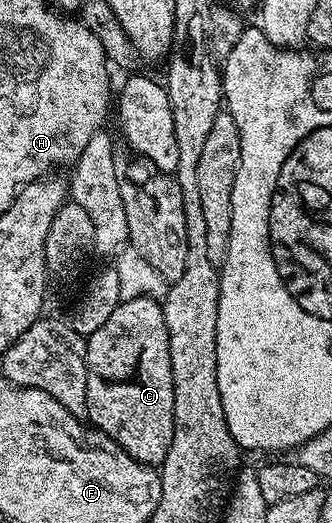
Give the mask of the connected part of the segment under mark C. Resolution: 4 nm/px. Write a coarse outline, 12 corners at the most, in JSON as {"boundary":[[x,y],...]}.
{"boundary":[[163,303],[86,339],[86,416],[140,464],[174,442]]}

